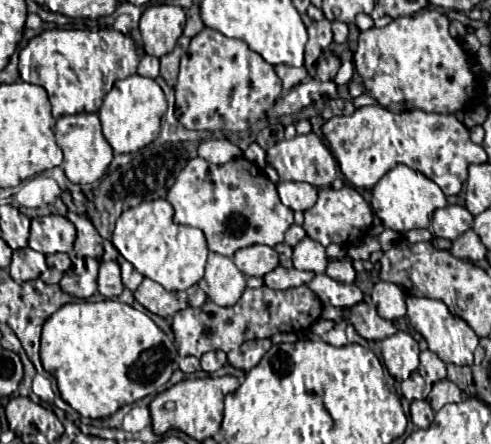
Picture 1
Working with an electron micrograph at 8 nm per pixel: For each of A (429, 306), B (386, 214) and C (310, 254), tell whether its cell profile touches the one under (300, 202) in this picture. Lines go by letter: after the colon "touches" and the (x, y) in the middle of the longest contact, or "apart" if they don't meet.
A: apart
B: apart
C: apart

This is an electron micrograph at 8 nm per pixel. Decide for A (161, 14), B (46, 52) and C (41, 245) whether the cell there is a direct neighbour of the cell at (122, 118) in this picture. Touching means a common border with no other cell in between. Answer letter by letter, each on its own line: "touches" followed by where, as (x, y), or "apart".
A: apart
B: touches (113, 86)
C: apart

